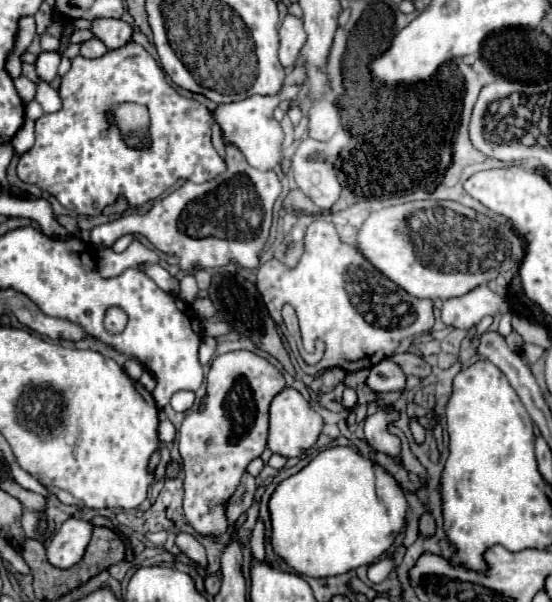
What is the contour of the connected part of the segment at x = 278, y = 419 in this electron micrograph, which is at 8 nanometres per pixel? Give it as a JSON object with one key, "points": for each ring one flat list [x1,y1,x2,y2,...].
{"points":[[287,387,279,395,275,395,275,399,271,401,267,447,273,453,279,453,283,457,299,457,317,441,317,437,321,435,321,429,323,429,323,419,297,389]]}

